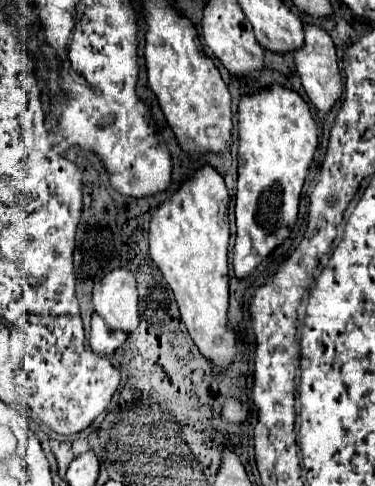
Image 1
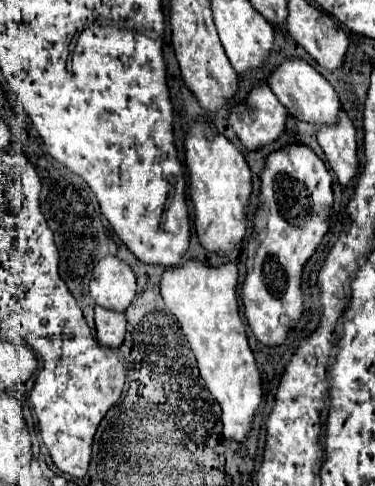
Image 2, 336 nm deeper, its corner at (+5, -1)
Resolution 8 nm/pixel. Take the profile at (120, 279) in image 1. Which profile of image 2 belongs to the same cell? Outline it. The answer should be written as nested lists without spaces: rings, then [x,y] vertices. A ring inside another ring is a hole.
[[[114,255],[104,257],[94,267],[90,279],[90,295],[96,305],[110,311],[126,311],[136,293],[136,277],[128,263]]]

